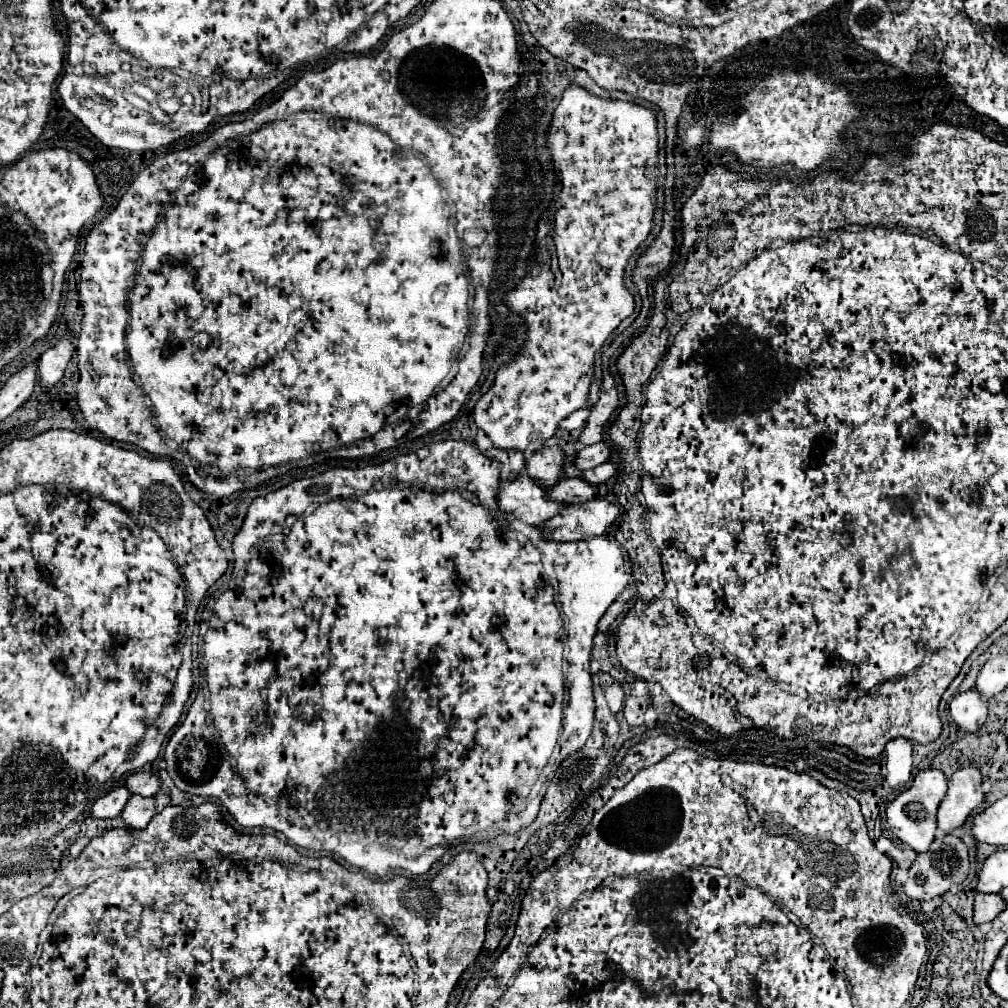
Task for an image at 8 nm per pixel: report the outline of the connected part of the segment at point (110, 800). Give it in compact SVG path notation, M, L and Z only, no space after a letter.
M119 786L115 790L111 790L109 794L105 794L103 798L95 800L95 804L89 810L89 816L91 818L115 818L123 810L123 804L127 802L129 796L131 794L127 792L127 788Z

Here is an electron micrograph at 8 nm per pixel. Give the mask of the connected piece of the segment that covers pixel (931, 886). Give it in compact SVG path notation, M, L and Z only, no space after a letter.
M941 834L933 840L931 848L925 854L917 856L917 860L907 872L907 882L903 884L903 890L913 900L933 900L937 896L947 894L953 884L961 884L967 878L969 868L971 862L965 842L953 834Z

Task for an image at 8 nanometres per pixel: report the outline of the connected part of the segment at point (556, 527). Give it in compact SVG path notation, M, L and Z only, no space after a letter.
M595 498L583 504L563 506L559 516L553 516L547 524L541 524L545 538L561 542L579 542L595 536L609 534L611 526L621 518L621 508L603 498Z

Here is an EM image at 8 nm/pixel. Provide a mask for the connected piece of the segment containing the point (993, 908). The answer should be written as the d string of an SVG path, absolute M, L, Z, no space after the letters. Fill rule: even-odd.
M977 894L975 896L975 908L973 908L973 920L975 924L991 922L997 918L1001 910L1007 908L1007 902L999 894Z

